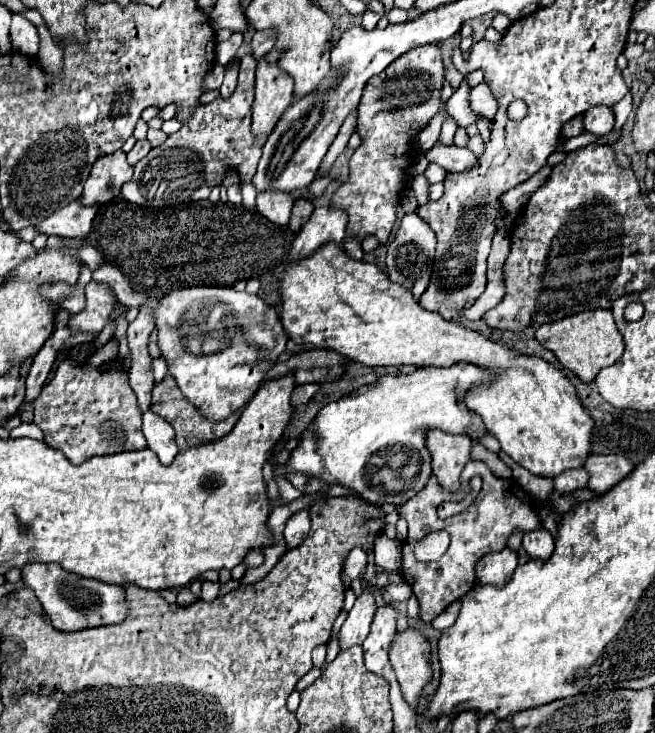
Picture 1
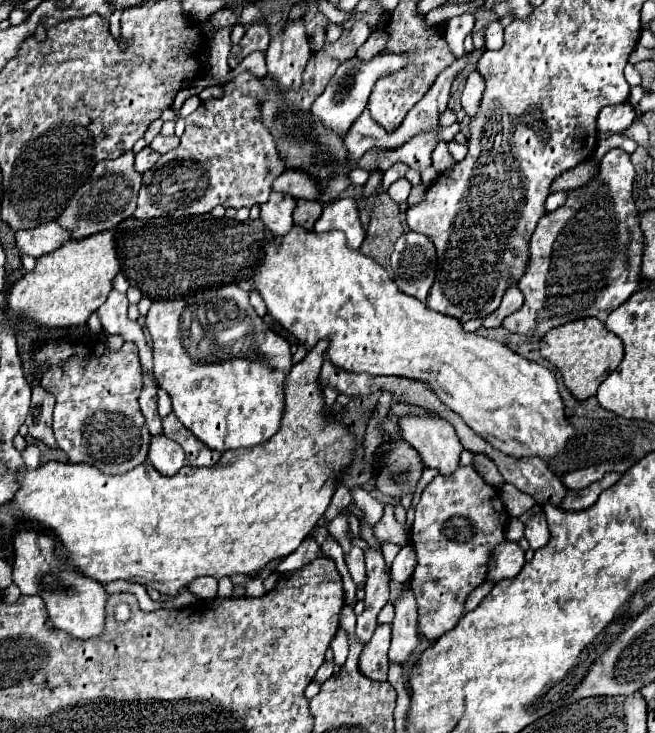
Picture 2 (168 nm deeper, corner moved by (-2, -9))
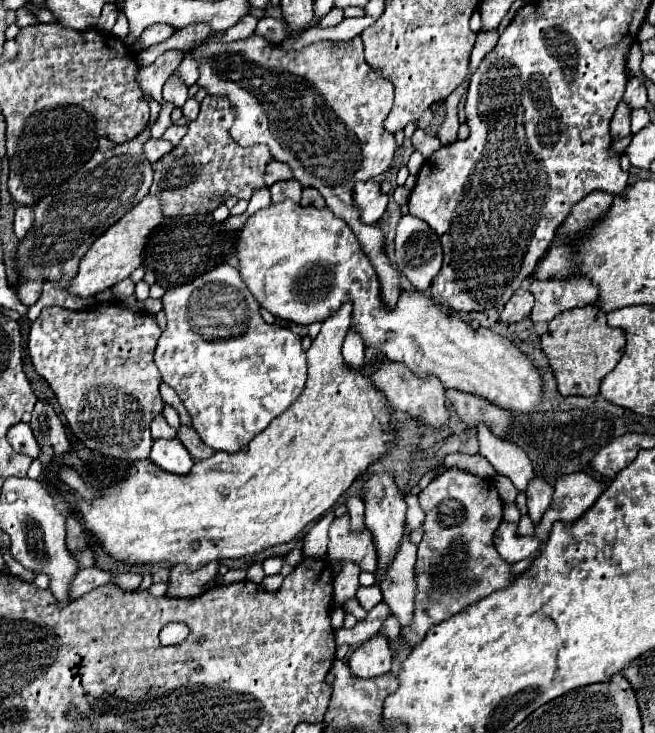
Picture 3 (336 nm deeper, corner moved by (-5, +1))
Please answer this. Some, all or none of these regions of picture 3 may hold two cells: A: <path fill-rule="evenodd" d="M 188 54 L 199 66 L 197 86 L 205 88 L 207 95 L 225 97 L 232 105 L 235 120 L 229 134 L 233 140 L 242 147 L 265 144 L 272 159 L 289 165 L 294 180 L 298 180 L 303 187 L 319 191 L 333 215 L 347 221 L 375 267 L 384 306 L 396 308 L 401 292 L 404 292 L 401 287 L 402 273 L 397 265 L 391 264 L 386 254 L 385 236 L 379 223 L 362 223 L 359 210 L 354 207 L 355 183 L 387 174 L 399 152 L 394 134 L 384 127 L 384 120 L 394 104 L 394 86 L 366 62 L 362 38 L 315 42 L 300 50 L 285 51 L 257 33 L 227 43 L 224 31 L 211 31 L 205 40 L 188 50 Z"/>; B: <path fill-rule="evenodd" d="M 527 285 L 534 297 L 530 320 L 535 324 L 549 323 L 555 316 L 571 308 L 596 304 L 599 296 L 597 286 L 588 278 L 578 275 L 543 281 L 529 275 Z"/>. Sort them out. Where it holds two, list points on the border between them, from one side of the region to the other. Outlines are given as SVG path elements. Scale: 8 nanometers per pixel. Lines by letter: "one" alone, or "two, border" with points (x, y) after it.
A: one
B: one

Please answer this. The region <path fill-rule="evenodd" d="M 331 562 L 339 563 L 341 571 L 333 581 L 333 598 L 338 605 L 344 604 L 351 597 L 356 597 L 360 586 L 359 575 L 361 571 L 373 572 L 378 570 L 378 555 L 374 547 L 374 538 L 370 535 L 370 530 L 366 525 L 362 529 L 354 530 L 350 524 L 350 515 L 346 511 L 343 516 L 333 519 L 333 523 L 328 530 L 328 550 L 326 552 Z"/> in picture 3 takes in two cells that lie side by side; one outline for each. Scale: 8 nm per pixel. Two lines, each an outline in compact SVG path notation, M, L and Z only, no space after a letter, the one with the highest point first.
M348 511L333 519L329 526L326 555L332 563L352 560L360 566L361 571L375 573L378 570L378 555L370 530L366 525L362 525L360 530L352 529Z
M341 560L338 562L341 566L341 571L333 581L333 598L338 605L344 604L351 597L356 597L357 590L360 586L359 575L361 568L352 560Z

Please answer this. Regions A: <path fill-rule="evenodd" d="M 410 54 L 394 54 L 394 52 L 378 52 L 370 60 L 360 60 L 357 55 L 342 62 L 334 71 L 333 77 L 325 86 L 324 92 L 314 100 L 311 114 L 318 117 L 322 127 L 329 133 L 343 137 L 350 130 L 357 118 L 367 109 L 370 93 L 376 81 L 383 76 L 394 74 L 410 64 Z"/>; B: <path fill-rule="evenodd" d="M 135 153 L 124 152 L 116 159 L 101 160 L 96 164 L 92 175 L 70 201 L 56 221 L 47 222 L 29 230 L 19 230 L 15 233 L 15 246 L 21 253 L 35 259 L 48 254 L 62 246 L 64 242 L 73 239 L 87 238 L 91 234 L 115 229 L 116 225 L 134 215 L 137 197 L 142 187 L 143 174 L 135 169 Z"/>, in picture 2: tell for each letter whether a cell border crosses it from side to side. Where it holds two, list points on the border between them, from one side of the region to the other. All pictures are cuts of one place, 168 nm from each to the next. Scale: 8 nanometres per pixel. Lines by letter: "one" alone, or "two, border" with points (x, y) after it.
A: one
B: two, border (54, 221), (68, 229), (72, 238)

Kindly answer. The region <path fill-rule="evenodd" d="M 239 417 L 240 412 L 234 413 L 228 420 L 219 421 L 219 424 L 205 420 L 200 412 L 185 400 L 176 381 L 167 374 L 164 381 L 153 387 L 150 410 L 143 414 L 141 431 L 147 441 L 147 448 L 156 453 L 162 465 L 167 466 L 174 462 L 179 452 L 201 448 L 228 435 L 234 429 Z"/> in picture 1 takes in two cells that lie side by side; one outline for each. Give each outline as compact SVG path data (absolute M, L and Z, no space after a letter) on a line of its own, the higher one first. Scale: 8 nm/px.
M166 375L164 381L155 384L152 391L152 401L150 410L156 415L160 415L168 424L172 425L173 432L175 432L175 440L179 448L179 452L190 450L192 448L201 448L206 444L211 444L213 441L218 441L225 437L234 429L240 412L231 415L228 420L219 421L219 424L213 424L210 420L205 420L197 409L193 408L192 404L185 400L184 394L180 391L176 381L172 376Z
M149 410L143 414L141 431L147 441L147 448L156 453L160 463L166 466L172 464L179 453L172 425Z

